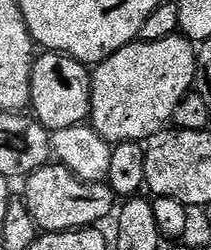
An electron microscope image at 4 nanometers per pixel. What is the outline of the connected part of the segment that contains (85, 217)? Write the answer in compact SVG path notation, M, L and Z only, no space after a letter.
M59 163L43 165L38 171L30 174L23 185L22 200L27 205L30 215L34 215L37 230L46 233L61 233L71 229L99 226L102 223L99 221L113 216L118 205L116 192L107 183L83 181L82 178Z

